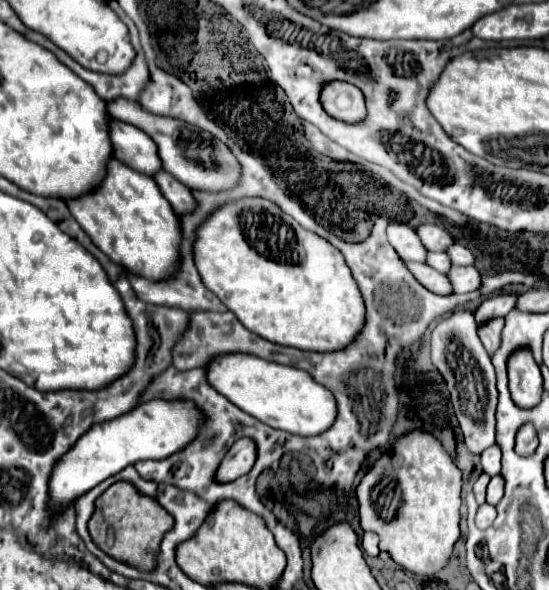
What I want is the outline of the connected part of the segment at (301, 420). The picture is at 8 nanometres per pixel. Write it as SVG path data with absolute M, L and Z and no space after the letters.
M251 353L217 355L207 365L207 381L241 411L253 415L273 429L283 429L287 433L303 437L319 435L333 425L337 415L333 393L313 381L307 371L277 365Z

